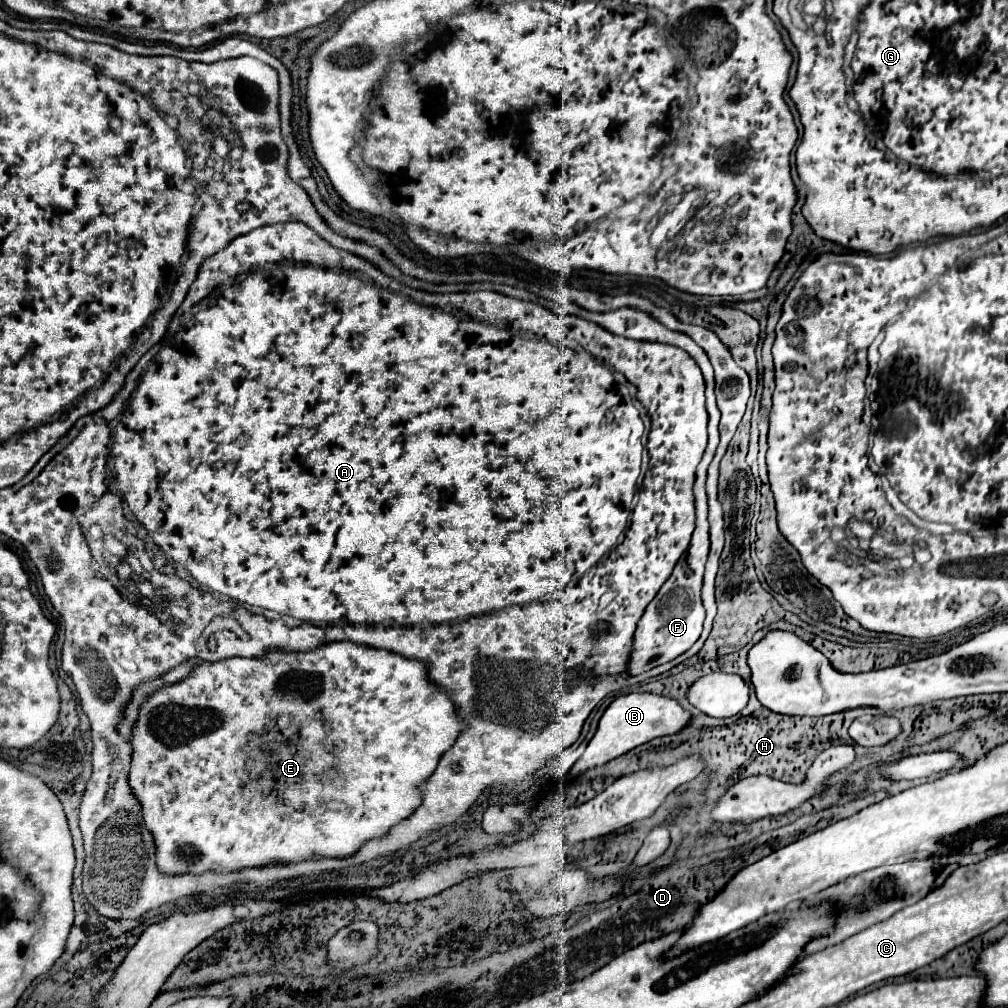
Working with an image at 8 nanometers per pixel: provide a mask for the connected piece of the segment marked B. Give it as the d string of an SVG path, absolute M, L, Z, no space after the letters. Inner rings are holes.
M638 692L620 696L608 706L604 716L600 718L598 730L596 730L594 738L590 740L584 756L570 770L570 780L576 780L590 768L604 766L606 762L616 760L616 758L628 754L630 750L634 750L642 744L648 744L654 738L676 734L676 732L680 732L680 728L688 728L688 724L692 724L692 714L688 710L684 710L672 698L664 698L664 696L656 696L656 694L638 694Z

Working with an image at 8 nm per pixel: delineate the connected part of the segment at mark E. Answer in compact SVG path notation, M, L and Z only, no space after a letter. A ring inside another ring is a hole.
M342 640L320 644L316 652L268 652L264 660L226 658L204 662L196 666L188 678L176 684L168 684L148 696L148 700L138 710L138 720L128 740L132 746L128 786L132 796L136 796L136 800L140 802L144 826L152 832L156 844L156 864L160 872L168 872L168 876L200 876L204 872L228 874L244 868L264 868L270 864L298 864L322 858L352 858L356 856L356 852L362 850L366 842L386 836L398 822L412 816L412 812L416 812L416 808L422 804L420 786L428 776L432 776L440 756L448 752L448 748L452 748L456 736L460 736L460 730L464 730L464 720L460 720L448 690L434 686L430 680L418 678L414 680L414 684L410 684L412 674L422 674L426 668L426 664L418 666L418 660L408 660L388 650ZM319 712L322 712L322 718L314 722L312 716L319 715Z

